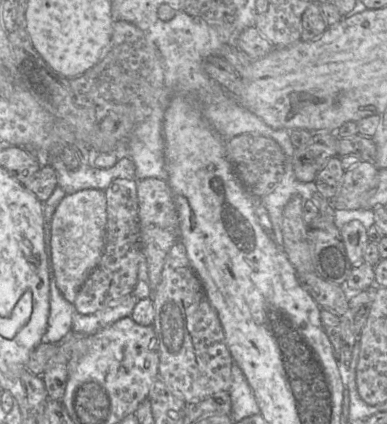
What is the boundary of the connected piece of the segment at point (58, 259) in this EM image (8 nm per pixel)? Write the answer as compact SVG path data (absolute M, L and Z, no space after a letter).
M84 189L66 194L51 222L52 264L56 285L69 302L74 302L81 286L99 263L105 247L106 196L99 189Z

